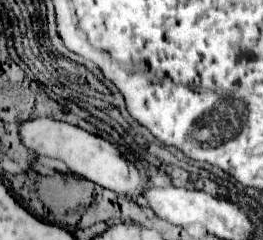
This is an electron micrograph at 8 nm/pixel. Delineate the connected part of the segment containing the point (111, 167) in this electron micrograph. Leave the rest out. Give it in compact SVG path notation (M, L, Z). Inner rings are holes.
M36 119L36 121L26 121L24 125L20 125L20 137L24 141L26 147L30 147L32 151L36 151L38 155L44 157L52 157L52 159L60 159L68 165L68 169L104 189L110 189L118 195L124 195L128 199L138 201L144 191L146 191L146 181L148 177L144 177L134 163L130 163L112 143L108 143L106 139L92 135L76 125L70 123L62 123L62 121L54 121L54 119Z

